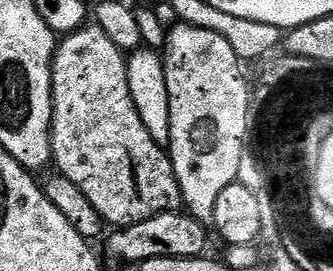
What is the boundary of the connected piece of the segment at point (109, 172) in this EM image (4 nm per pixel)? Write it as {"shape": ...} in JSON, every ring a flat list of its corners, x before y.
{"shape":[[87,25,79,27,77,31,71,31,69,35,65,36,57,44,54,53,54,63,50,67,50,89,52,93,50,153,53,166,57,168,61,175,68,177,68,181,72,181,72,185,80,185,80,189,84,189,84,197,88,197,88,201,92,201,92,209,96,209,96,213,100,213,100,217,107,224,115,223,113,226,118,229,130,227,133,223,144,221,148,217,158,215,161,211,178,211,183,206,180,185,176,181,176,173,172,169,172,161,169,154,159,143,152,141,151,135,148,134,148,129,144,129,144,121,140,121,140,113,136,113,136,105,132,101,130,90,128,89,126,60,127,56,116,45,112,45,108,35,104,33,104,29,100,29,96,25]]}

